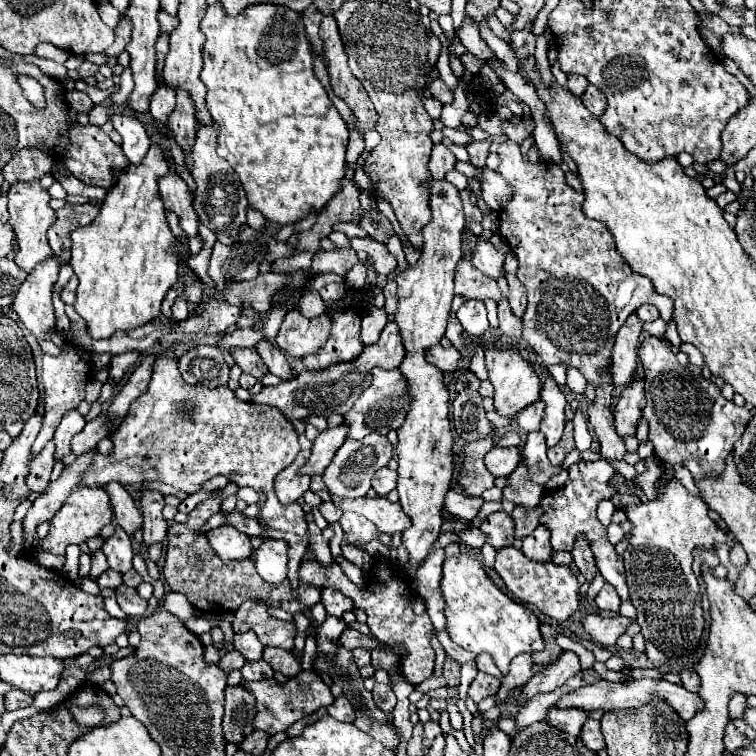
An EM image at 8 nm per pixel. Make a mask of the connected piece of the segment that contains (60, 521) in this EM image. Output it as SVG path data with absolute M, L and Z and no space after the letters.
M76 487L70 497L64 501L60 511L50 521L48 535L40 541L38 549L50 551L54 555L64 555L66 547L70 543L84 543L90 537L96 537L104 525L112 521L112 509L110 509L110 497L102 487Z

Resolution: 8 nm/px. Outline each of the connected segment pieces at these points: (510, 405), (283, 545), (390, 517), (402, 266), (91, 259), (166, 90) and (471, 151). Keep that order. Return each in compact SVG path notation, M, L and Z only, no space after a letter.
M488 349L486 351L486 369L488 369L488 379L494 385L494 409L502 417L512 419L520 409L540 399L540 379L516 349L506 349L506 351Z
M264 539L254 551L254 565L268 583L282 583L288 573L288 543L284 539Z
M332 495L332 503L342 511L354 511L370 519L382 533L402 533L412 525L408 515L400 509L400 503L392 503L386 497L364 497L364 499L340 499Z
M394 234L389 238L386 247L388 251L396 258L397 262L399 262L397 270L394 271L394 273L387 276L388 279L394 280L395 276L399 272L404 271L407 268L408 262L405 258L405 253L401 245L400 238L397 234Z
M152 143L152 149L144 157L144 161L136 165L128 165L124 173L118 175L116 185L108 191L106 199L100 205L98 217L86 225L78 227L70 233L72 239L72 259L70 265L80 281L78 285L78 299L74 303L76 313L86 321L86 331L92 339L110 337L116 331L130 331L134 327L152 323L160 315L160 305L168 293L168 289L178 279L178 253L172 253L170 247L178 241L164 215L164 203L158 193L158 179L168 173L166 153Z
M158 87L156 93L150 99L150 115L158 121L158 123L166 123L170 113L176 107L176 91L170 87Z
M470 141L466 145L466 151L470 155L468 163L474 165L476 169L484 169L484 161L488 157L488 147L490 147L490 143L486 143L486 141Z

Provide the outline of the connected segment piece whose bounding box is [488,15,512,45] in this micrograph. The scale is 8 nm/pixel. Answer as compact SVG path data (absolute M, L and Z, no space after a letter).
M492 15L492 17L490 17L488 25L490 25L490 29L492 29L492 31L494 31L494 33L496 33L496 35L502 39L502 41L506 41L508 45L512 45L512 37L510 37L510 35L506 33L506 29L500 25L500 21L496 19L496 15Z

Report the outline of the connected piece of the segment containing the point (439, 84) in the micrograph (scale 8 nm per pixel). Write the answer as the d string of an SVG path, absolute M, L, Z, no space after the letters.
M438 77L438 79L434 79L432 81L432 85L430 85L430 95L434 97L434 99L438 99L442 105L448 105L448 103L452 103L452 91L444 85L444 81Z

